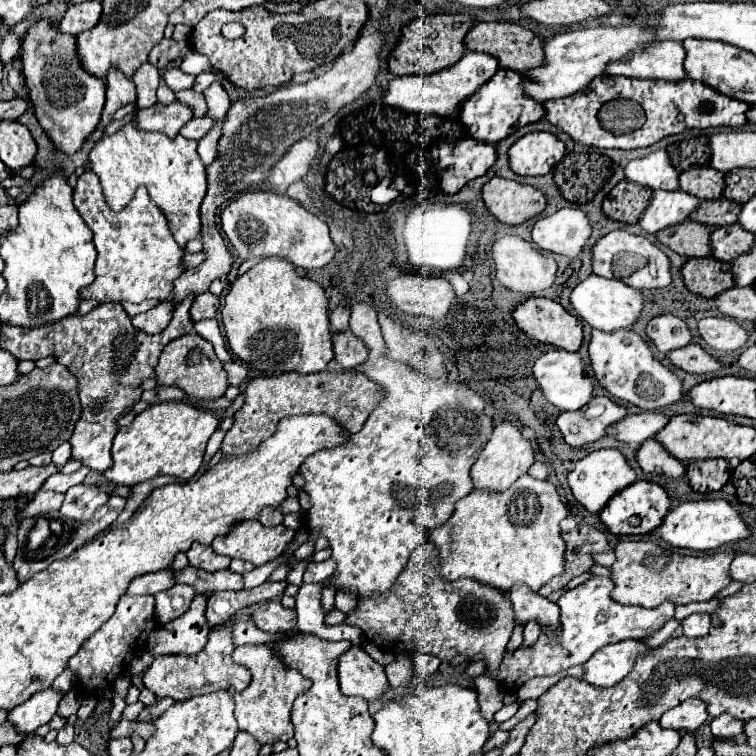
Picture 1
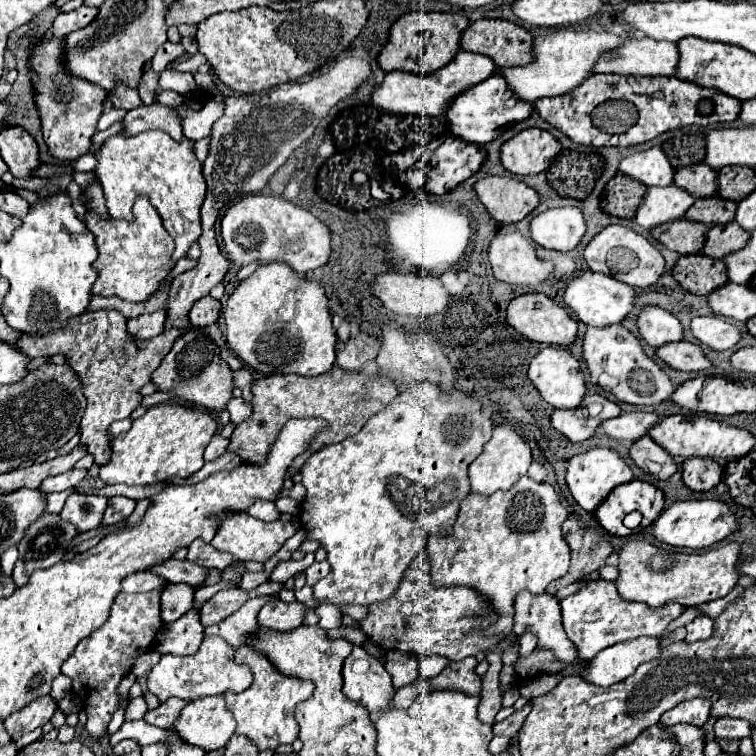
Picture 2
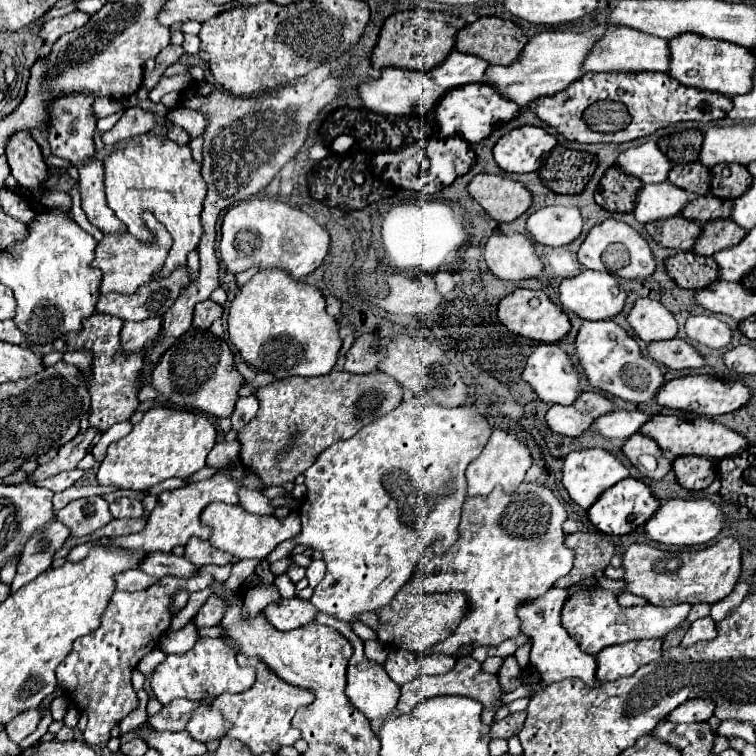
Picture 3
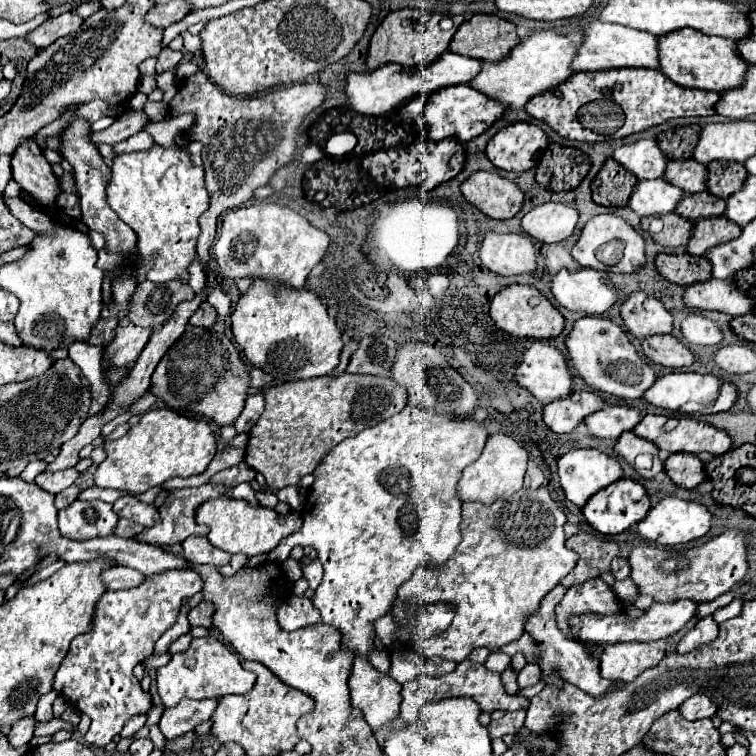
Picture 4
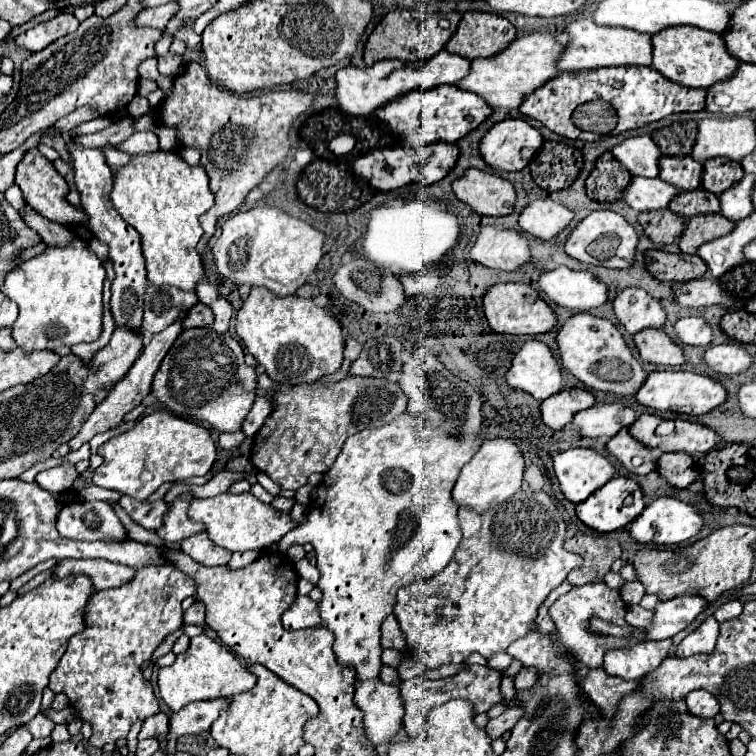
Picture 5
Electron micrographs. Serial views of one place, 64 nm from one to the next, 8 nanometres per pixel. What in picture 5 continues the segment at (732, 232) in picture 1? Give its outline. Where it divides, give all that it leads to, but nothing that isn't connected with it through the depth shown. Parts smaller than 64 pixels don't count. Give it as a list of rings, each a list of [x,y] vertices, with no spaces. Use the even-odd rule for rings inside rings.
[[[704,214],[704,216],[694,216],[686,222],[686,230],[680,236],[680,250],[686,254],[696,254],[696,248],[700,244],[706,244],[710,240],[716,240],[724,236],[726,232],[732,232],[734,224],[724,218],[722,214]]]

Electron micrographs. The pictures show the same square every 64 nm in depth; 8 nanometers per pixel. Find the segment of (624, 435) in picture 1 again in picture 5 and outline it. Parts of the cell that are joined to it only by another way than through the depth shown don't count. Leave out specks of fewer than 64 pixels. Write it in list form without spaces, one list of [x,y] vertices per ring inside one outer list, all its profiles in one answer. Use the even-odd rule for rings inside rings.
[[[612,402],[612,404],[596,404],[584,412],[578,412],[572,420],[574,426],[580,428],[582,436],[590,436],[590,438],[612,438],[616,436],[616,432],[620,428],[632,426],[632,422],[636,422],[636,412],[620,402]]]

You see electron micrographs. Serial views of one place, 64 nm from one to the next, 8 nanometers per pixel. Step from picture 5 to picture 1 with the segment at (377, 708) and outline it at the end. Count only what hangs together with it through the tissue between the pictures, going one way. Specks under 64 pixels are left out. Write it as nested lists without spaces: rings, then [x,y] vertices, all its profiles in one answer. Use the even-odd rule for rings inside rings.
[[[358,646],[340,654],[338,678],[342,694],[362,696],[364,700],[378,700],[388,688],[384,668]]]

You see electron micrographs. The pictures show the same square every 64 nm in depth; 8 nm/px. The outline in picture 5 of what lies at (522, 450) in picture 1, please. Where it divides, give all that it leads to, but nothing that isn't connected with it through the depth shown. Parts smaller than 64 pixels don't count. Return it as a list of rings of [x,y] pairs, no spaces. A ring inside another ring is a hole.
[[[504,438],[486,440],[480,452],[462,468],[460,478],[452,492],[454,502],[458,506],[468,506],[474,508],[476,512],[484,512],[514,496],[522,486],[522,474],[524,474],[524,456],[512,440]]]

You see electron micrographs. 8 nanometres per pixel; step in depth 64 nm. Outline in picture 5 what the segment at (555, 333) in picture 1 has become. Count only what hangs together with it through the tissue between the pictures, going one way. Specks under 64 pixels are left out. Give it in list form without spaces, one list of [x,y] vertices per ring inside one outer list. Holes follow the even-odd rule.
[[[496,284],[484,296],[484,314],[494,332],[502,334],[546,334],[558,324],[554,310],[548,302],[528,284]]]

